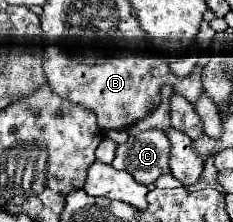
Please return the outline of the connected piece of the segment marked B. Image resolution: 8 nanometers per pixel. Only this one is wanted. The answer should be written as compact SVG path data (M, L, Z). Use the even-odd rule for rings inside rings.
M45 46L43 70L53 92L95 112L101 130L123 130L151 114L161 102L163 86L171 86L175 94L185 96L191 104L195 104L203 94L201 66L195 66L189 76L179 78L171 72L169 60L153 56L113 56L113 62L83 64L67 56L59 46Z

